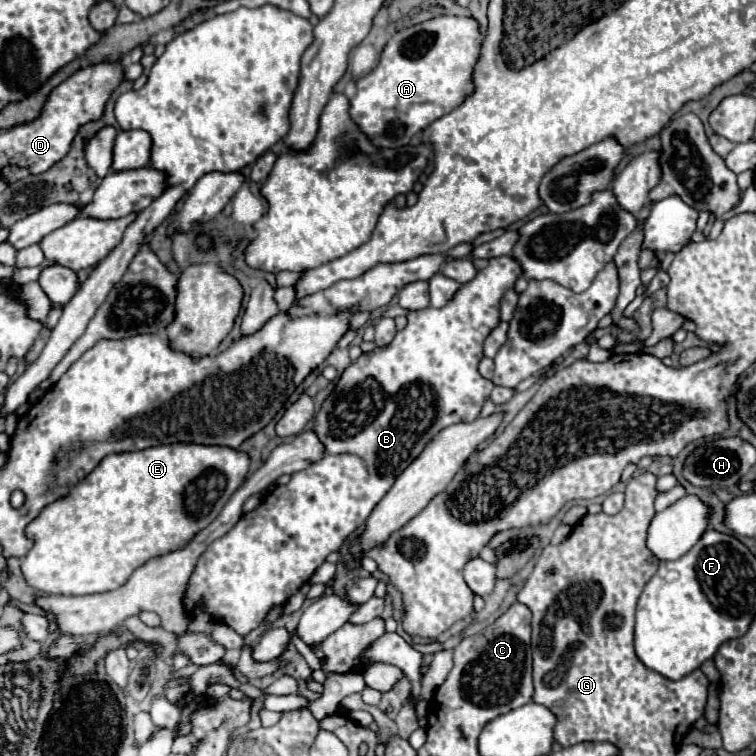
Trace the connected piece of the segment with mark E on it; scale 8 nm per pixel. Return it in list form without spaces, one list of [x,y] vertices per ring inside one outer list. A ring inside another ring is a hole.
[[[167,444],[167,446],[155,446],[155,448],[145,448],[145,450],[137,450],[137,452],[125,452],[125,454],[111,454],[109,458],[103,458],[99,462],[99,466],[79,484],[75,484],[67,496],[55,500],[53,504],[45,506],[41,510],[41,514],[25,528],[27,538],[33,540],[33,548],[27,552],[27,556],[21,562],[21,572],[23,578],[27,580],[27,584],[35,590],[47,592],[47,594],[63,594],[63,596],[85,596],[85,594],[99,594],[99,592],[109,592],[109,590],[117,590],[119,586],[123,586],[129,578],[129,574],[133,574],[133,570],[137,570],[137,566],[143,566],[149,558],[159,558],[161,554],[169,554],[173,550],[181,550],[181,546],[187,546],[205,526],[209,526],[209,522],[213,522],[213,518],[217,518],[217,514],[221,512],[221,508],[225,506],[225,502],[233,496],[233,492],[243,484],[245,476],[249,470],[249,456],[233,450],[233,448],[223,448],[223,446],[197,446],[197,444]]]

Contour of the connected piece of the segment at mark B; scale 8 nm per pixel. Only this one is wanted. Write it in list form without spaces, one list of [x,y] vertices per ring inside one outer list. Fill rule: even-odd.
[[[513,256],[491,258],[487,268],[463,284],[443,308],[409,312],[407,326],[397,332],[389,346],[363,354],[341,374],[333,394],[315,416],[315,432],[325,444],[325,454],[331,456],[293,474],[289,484],[275,488],[259,508],[243,514],[229,534],[203,552],[183,598],[187,612],[203,606],[213,618],[223,620],[237,634],[247,636],[271,606],[285,604],[325,562],[327,554],[339,550],[353,530],[369,518],[375,504],[393,486],[395,478],[421,454],[431,436],[451,424],[473,422],[479,416],[483,400],[495,386],[477,372],[477,364],[483,358],[483,340],[499,324],[499,300],[505,290],[513,288],[517,276],[521,276],[521,266],[513,262]]]

